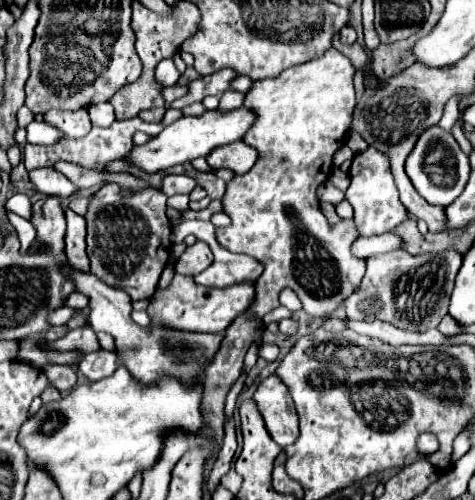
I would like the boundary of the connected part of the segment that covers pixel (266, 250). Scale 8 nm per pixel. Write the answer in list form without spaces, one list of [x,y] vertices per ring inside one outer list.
[[[331,47],[331,51],[327,51],[323,57],[289,67],[279,77],[253,81],[249,93],[245,95],[243,107],[255,111],[255,123],[249,127],[243,139],[259,153],[259,159],[251,171],[245,175],[235,175],[233,181],[227,183],[222,204],[223,211],[231,217],[231,225],[217,229],[217,241],[233,253],[255,257],[265,267],[263,277],[259,277],[255,283],[255,299],[247,309],[247,315],[253,319],[261,319],[265,313],[279,307],[279,293],[285,287],[297,293],[303,309],[309,315],[327,317],[361,283],[365,273],[365,259],[357,259],[349,251],[353,239],[359,235],[353,221],[349,219],[341,225],[329,227],[317,199],[317,187],[329,179],[333,155],[343,145],[345,133],[351,125],[351,113],[355,107],[353,75],[355,67],[351,65],[349,57]]]

